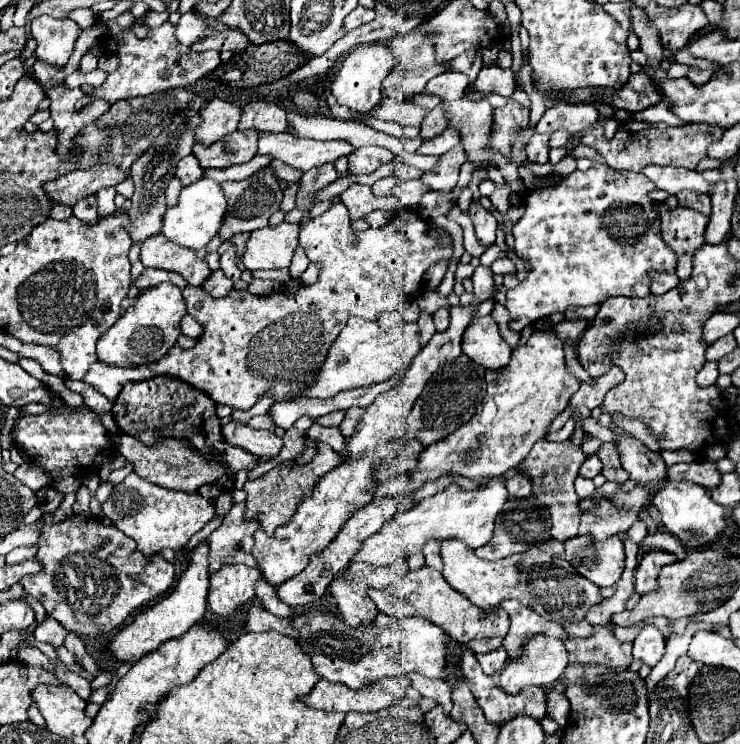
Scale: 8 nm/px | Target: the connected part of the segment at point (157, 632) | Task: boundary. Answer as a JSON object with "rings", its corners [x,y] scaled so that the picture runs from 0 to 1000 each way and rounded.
{"rings":[[[270,728],[259,745],[257,745],[257,758],[251,769],[241,777],[235,796],[222,801],[216,809],[208,815],[192,820],[184,825],[178,839],[170,839],[157,849],[157,855],[146,863],[141,876],[157,887],[157,890],[178,890],[184,892],[192,887],[197,879],[208,876],[216,866],[227,863],[227,858],[243,858],[257,847],[259,839],[268,839],[276,831],[278,823],[278,801],[281,801],[281,728]]]}

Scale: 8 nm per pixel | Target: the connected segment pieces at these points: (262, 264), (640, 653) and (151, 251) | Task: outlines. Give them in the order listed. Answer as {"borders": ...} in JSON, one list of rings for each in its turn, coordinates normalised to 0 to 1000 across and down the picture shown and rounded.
{"borders":[[[[381,298],[343,309],[334,324],[328,353],[336,363],[389,360],[403,331],[403,301]]],[[[868,839],[857,860],[857,884],[865,884],[870,892],[884,895],[897,879],[900,860],[884,839]]],[[[219,315],[195,323],[189,349],[197,360],[219,360],[241,366],[259,384],[270,384],[284,371],[284,363],[270,339],[259,339],[249,331],[241,331],[227,320],[222,320]]]]}

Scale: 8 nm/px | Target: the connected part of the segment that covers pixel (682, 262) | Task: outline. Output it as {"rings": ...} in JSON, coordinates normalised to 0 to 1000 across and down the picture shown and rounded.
{"rings":[[[930,341],[916,344],[916,360],[914,360],[914,371],[916,371],[919,376],[927,376],[927,374],[932,371],[932,366],[935,366],[935,344],[930,344]]]}

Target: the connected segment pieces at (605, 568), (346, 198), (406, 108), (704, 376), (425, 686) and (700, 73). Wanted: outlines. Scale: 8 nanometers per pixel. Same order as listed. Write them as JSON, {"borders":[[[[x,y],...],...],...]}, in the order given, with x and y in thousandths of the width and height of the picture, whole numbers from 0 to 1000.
{"borders":[[[[778,720],[762,728],[765,753],[781,772],[805,788],[830,788],[843,769],[843,731],[838,720],[816,728],[800,728],[795,720]]],[[[476,247],[470,255],[462,258],[462,272],[468,274],[470,285],[473,285],[473,296],[486,296],[495,288],[500,288],[503,282],[519,280],[522,282],[538,282],[541,274],[532,263],[505,263],[500,250],[486,250],[486,247]]],[[[519,132],[505,156],[511,161],[524,161],[524,164],[535,164],[535,167],[554,167],[554,169],[568,169],[570,161],[576,159],[576,148],[568,145],[565,140],[554,137],[538,137],[538,134],[527,134]]],[[[965,484],[965,487],[954,487],[951,495],[943,500],[941,513],[943,513],[943,519],[959,519],[959,516],[968,513],[970,503],[973,503],[973,500],[970,500],[970,484]]],[[[554,906],[554,914],[557,914],[557,925],[565,925],[565,930],[570,935],[586,938],[595,949],[600,949],[600,954],[611,952],[611,938],[608,938],[611,925],[608,925],[608,919],[603,914],[573,911],[568,906]]],[[[935,91],[935,94],[930,97],[930,105],[932,105],[938,113],[951,113],[951,110],[957,110],[957,108],[962,105],[962,99],[965,99],[962,91],[959,91],[959,94],[943,94],[943,91]]]]}

